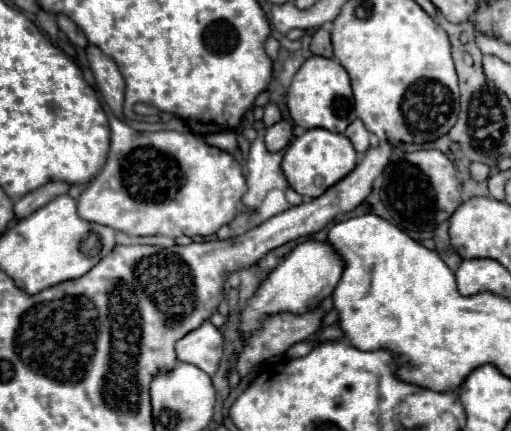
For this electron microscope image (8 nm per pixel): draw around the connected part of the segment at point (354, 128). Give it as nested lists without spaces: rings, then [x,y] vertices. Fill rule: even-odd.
[[[354,119],[348,125],[348,129],[344,131],[344,135],[352,141],[352,145],[358,153],[364,153],[370,147],[370,131],[364,127],[364,123],[360,119]]]

